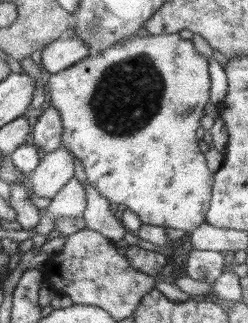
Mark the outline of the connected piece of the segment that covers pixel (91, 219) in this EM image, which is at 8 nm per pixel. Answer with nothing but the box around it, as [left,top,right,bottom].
[82,182,128,242]

